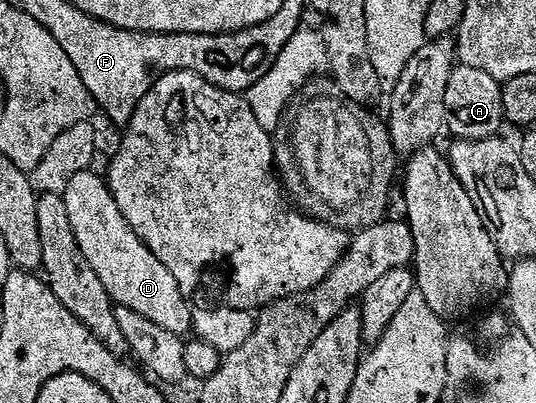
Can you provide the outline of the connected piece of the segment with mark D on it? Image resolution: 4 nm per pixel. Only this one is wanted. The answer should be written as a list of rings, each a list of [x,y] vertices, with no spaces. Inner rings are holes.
[[[76,171],[71,174],[68,186],[62,189],[66,203],[66,211],[70,214],[70,227],[74,231],[74,239],[85,247],[91,245],[124,245],[124,309],[138,311],[138,315],[146,315],[146,319],[158,323],[158,327],[166,327],[166,331],[188,335],[192,333],[194,305],[189,294],[170,275],[166,263],[142,243],[142,239],[129,230],[126,215],[122,215],[122,207],[114,199],[112,189],[103,176],[93,171]]]

